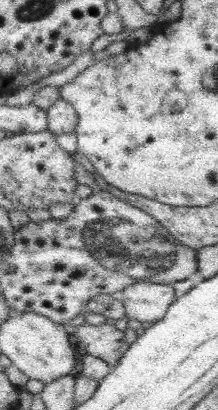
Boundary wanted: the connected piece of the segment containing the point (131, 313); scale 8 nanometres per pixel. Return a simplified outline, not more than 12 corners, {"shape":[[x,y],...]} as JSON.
{"shape":[[128,285],[112,298],[129,319],[161,320],[176,300],[171,285]]}

